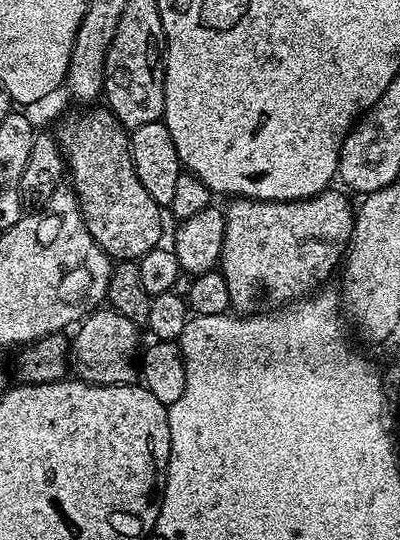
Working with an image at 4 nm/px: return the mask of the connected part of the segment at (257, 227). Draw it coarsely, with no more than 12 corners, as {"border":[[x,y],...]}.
{"border":[[342,191],[226,205],[231,308],[314,293],[356,209]]}

